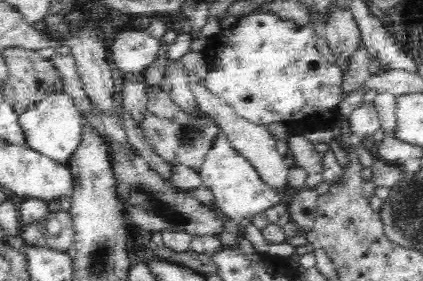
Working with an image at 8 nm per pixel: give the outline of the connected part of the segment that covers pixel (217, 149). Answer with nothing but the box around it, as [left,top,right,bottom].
[198,133,294,257]

